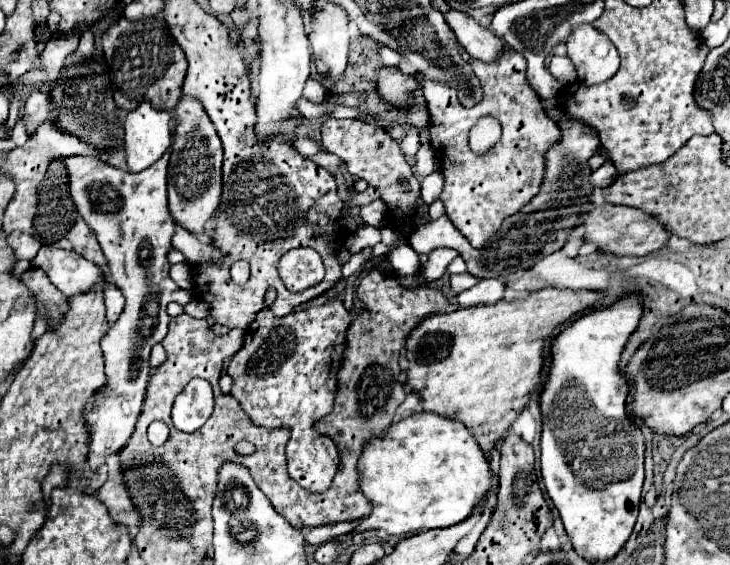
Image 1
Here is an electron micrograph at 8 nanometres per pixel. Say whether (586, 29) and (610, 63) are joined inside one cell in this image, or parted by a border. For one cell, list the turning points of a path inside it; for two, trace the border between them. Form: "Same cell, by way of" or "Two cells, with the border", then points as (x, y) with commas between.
Same cell, by way of (590, 59)

